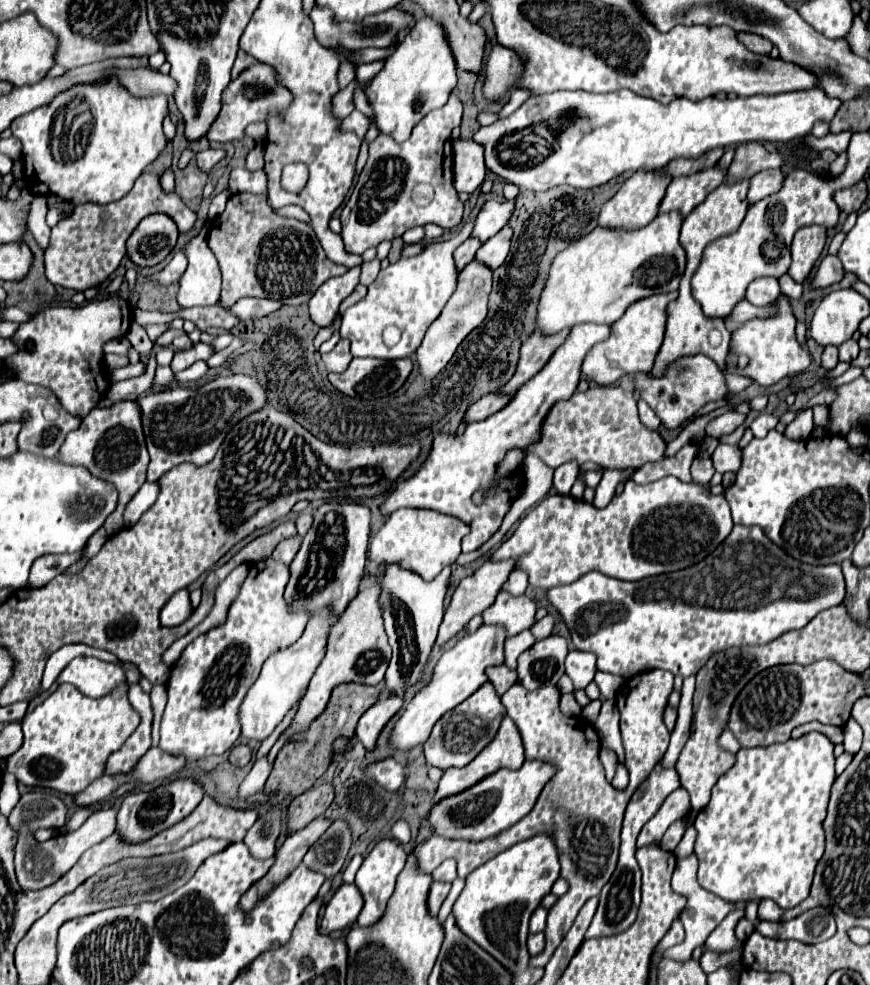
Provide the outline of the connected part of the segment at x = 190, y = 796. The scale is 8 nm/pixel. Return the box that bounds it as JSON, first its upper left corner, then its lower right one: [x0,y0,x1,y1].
[117,778,205,842]

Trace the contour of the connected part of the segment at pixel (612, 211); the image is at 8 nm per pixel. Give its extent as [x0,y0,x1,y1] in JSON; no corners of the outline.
[599,170,671,228]

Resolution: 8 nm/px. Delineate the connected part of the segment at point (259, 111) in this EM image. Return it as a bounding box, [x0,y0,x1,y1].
[207,64,291,142]

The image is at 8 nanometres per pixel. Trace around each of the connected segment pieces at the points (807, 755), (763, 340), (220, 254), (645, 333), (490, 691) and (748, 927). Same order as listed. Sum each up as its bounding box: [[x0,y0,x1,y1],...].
[[695,732,835,908],[725,294,811,386],[207,192,349,308],[581,294,677,386],[423,682,505,770],[735,917,754,942]]

